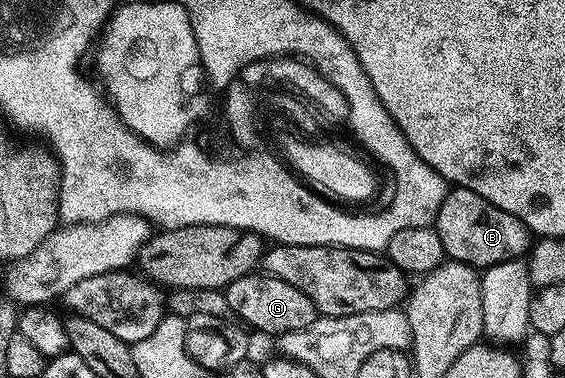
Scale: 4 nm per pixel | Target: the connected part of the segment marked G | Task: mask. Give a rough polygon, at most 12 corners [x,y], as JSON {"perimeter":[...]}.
{"perimeter":[[245,275],[224,294],[247,328],[308,329],[318,310],[275,275]]}

